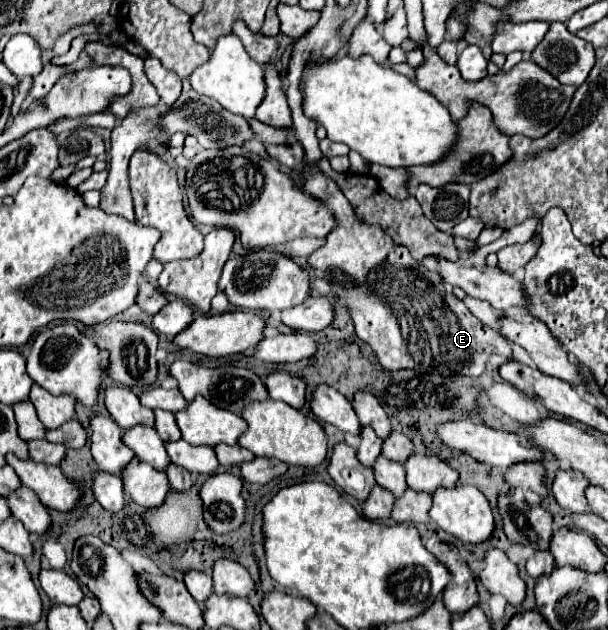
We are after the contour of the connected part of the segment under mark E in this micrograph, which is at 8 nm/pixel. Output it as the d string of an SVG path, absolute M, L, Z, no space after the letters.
M312 170L304 174L302 188L310 196L332 204L336 216L336 228L308 262L316 274L332 278L332 292L348 306L358 338L374 348L382 368L480 376L492 354L512 358L508 340L472 316L442 278L416 262L408 248L394 244L380 226L364 224L332 178Z

